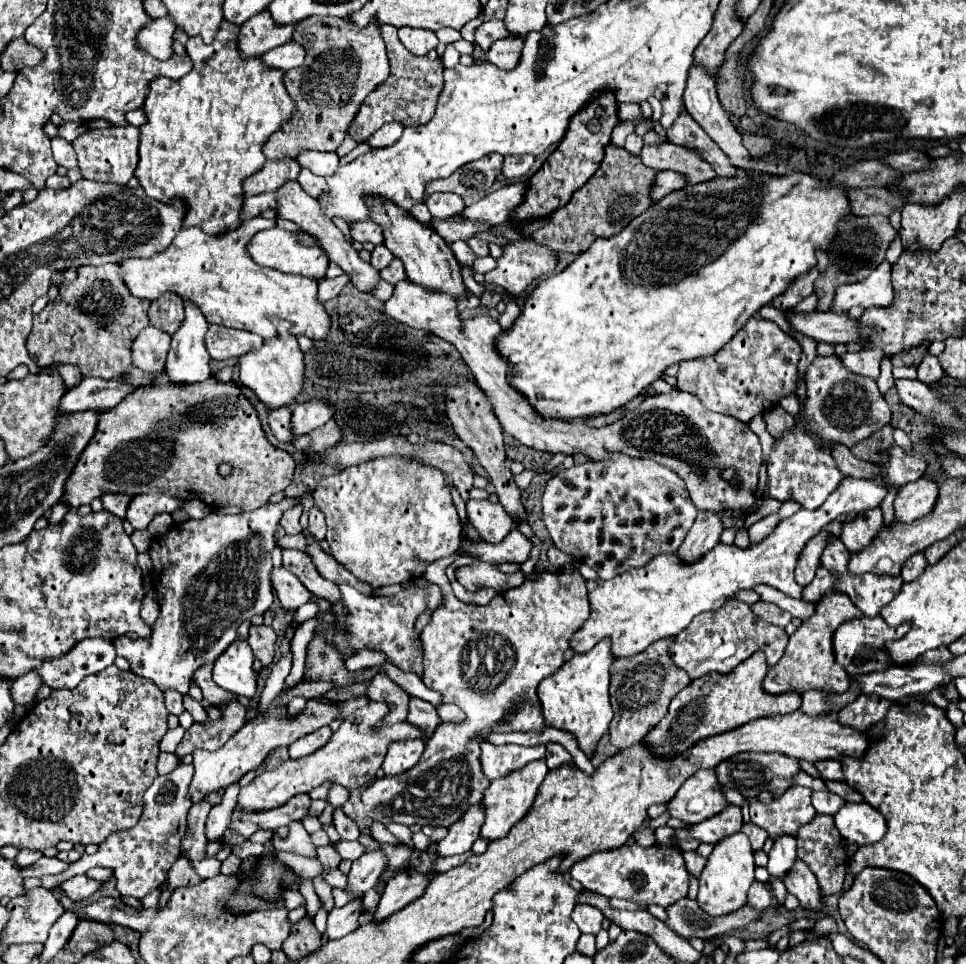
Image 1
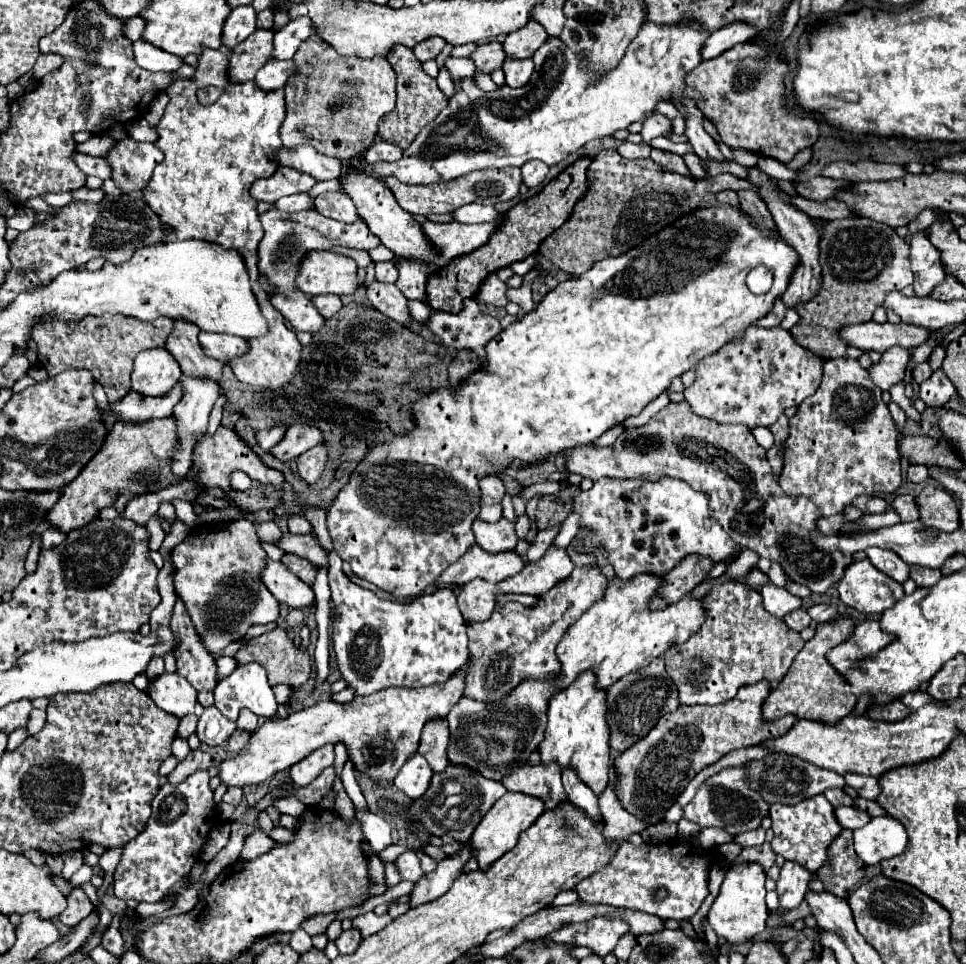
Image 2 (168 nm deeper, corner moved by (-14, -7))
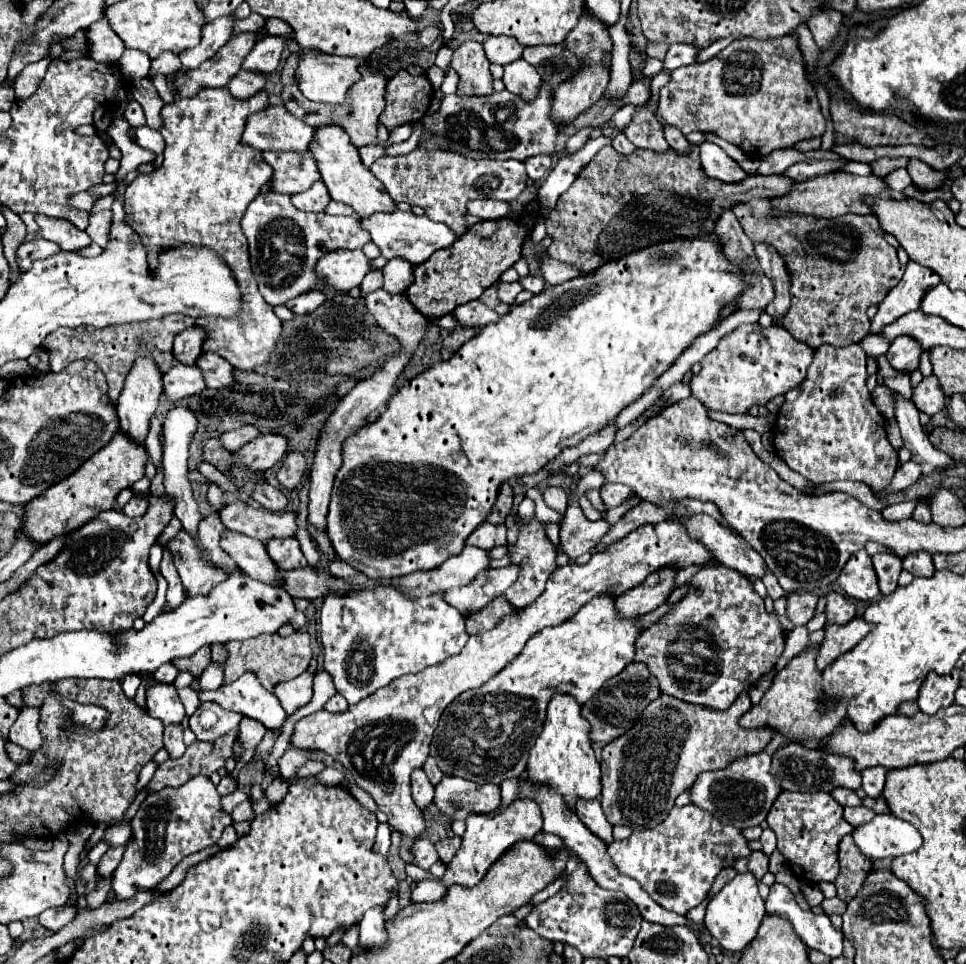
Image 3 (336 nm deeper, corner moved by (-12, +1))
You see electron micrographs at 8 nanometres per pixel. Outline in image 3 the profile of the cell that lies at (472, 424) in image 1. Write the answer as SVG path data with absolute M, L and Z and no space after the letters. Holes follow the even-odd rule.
M456 328L456 330L442 342L442 358L444 358L444 360L452 358L452 354L454 354L462 344L466 344L468 340L474 338L474 334L476 334L476 330L472 330L472 328Z

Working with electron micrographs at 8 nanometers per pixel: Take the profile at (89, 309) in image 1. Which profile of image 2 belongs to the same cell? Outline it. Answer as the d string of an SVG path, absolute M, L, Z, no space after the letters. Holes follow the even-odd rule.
M86 316L78 322L44 322L34 326L32 340L38 346L38 362L46 368L48 376L54 376L68 368L86 368L94 374L94 380L104 386L110 402L122 400L130 392L130 374L134 358L148 348L166 346L166 338L172 332L170 318L156 318L154 322L140 322L124 316Z

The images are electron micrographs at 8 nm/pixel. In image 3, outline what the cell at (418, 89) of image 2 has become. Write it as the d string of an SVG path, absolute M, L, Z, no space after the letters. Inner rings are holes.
M400 70L388 80L386 108L380 114L380 122L388 130L420 122L430 108L432 94L434 88L426 76L412 76L408 70Z

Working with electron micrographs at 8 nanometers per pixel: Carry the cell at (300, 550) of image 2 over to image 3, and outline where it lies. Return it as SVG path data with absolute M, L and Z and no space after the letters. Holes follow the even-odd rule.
M242 500L226 504L220 512L220 518L226 528L262 542L274 538L294 538L298 530L294 512L268 512L262 508L254 508Z

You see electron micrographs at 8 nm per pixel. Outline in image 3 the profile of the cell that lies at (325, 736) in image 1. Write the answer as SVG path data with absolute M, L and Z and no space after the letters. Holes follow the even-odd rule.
M300 750L300 752L288 752L278 760L278 770L284 778L292 778L298 774L298 768L302 764L306 764L308 760L312 760L312 754L316 750Z

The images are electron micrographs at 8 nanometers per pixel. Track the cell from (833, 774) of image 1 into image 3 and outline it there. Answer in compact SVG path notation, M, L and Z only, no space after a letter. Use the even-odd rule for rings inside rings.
M866 768L860 772L862 776L862 788L864 792L870 796L870 798L876 798L882 794L882 788L884 788L884 780L886 780L886 768Z

